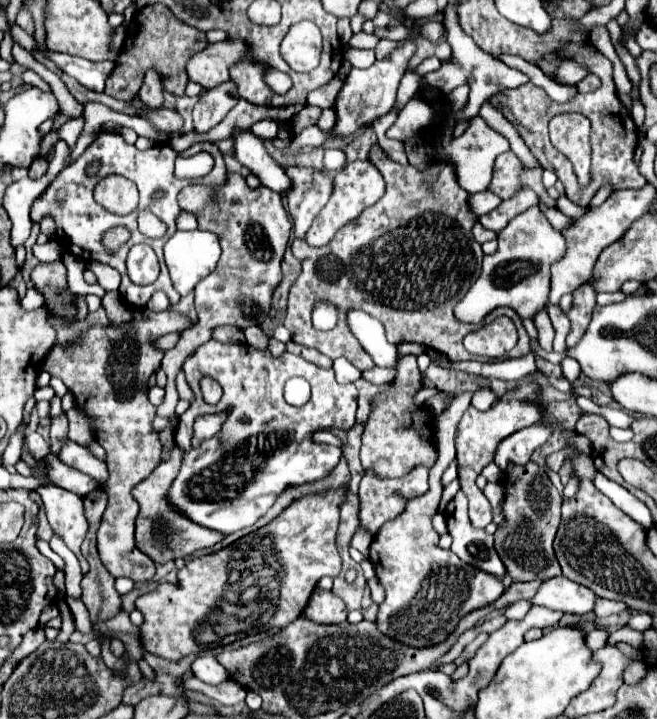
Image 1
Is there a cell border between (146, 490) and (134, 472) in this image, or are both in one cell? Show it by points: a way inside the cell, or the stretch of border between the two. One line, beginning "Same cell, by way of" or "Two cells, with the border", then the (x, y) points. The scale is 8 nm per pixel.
Two cells, with the border (155, 563), (136, 546), (135, 521), (139, 514), (139, 504), (134, 500), (131, 491), (136, 484), (145, 480), (158, 467), (161, 461)

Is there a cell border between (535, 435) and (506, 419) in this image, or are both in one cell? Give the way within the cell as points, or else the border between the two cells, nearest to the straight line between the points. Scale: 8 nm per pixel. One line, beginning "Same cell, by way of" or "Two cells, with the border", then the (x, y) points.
Two cells, with the border (493, 461), (494, 452), (496, 451), (497, 445), (503, 439), (510, 437), (514, 432), (517, 432), (522, 428), (537, 425), (538, 423)

